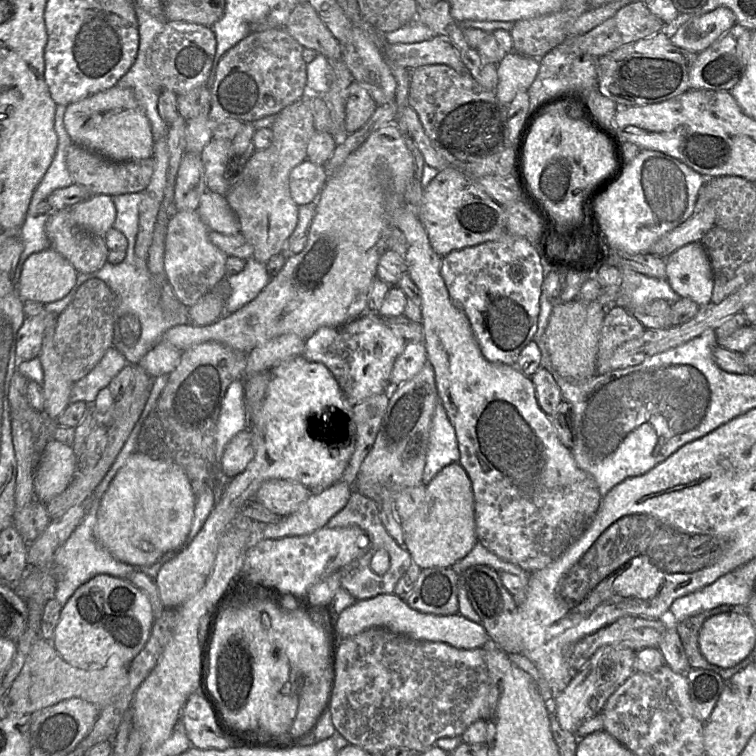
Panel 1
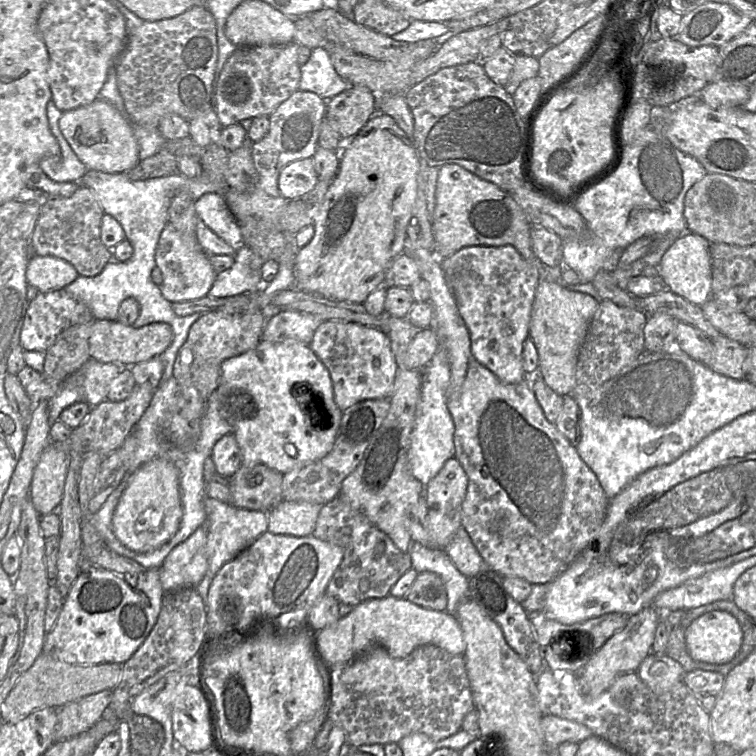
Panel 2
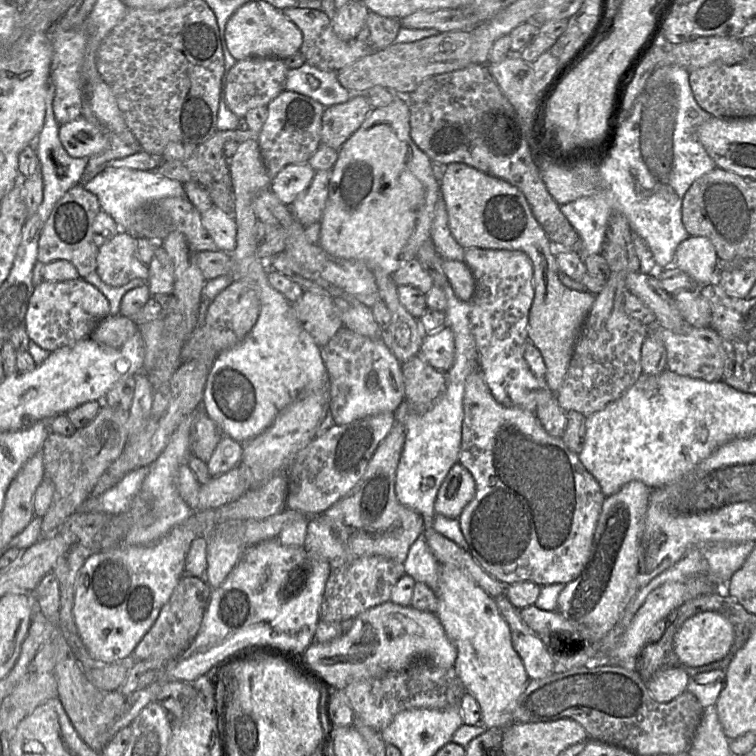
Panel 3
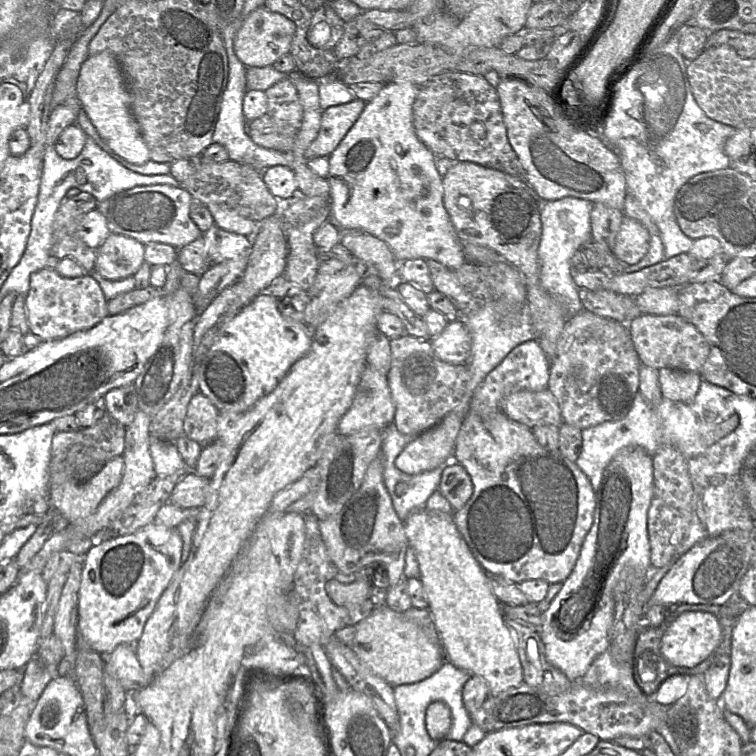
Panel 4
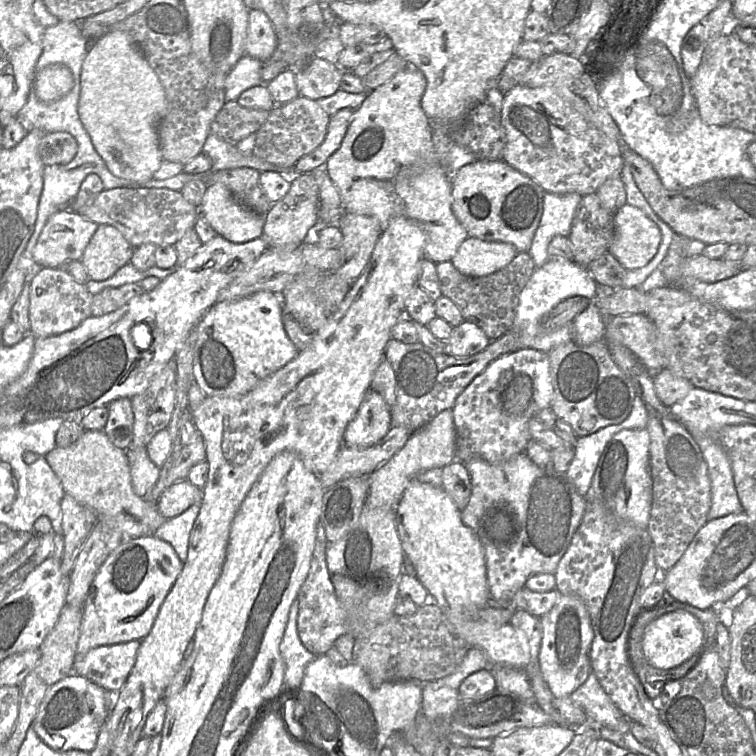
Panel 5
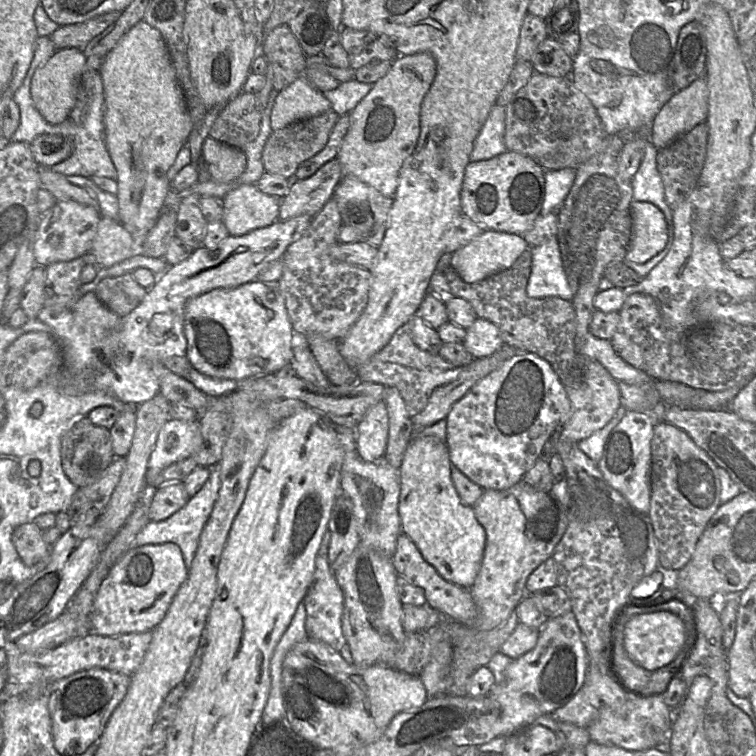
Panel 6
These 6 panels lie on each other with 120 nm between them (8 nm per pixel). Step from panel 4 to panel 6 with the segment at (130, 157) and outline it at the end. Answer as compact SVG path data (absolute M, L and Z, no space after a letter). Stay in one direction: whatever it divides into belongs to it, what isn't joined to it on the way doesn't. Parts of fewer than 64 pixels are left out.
M141 20L133 26L119 43L108 53L100 68L100 76L103 82L104 89L104 126L105 126L105 144L111 160L117 172L117 199L119 205L119 222L128 231L135 243L135 254L140 253L140 248L143 245L149 231L156 224L164 205L164 200L170 190L167 171L174 162L180 148L187 142L187 138L193 129L193 123L190 118L186 105L184 93L176 78L175 69L173 67L170 54L166 43L161 33Z

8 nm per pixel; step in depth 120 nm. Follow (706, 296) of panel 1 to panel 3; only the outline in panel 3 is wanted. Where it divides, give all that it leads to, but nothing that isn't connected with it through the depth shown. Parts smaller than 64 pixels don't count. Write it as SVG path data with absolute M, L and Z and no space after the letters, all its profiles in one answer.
M689 236L676 248L672 263L687 273L700 288L718 277L718 256L710 239Z

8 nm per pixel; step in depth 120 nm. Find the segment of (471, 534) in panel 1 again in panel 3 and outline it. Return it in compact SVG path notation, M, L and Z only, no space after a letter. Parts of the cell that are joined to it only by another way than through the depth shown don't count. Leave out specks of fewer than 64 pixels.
M459 462L454 464L443 480L434 503L435 514L458 518L475 495L475 481Z

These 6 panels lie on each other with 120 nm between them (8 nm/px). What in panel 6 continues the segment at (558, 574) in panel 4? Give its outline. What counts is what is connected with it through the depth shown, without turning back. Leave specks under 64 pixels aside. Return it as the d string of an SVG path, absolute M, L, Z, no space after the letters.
M523 480L505 490L484 490L472 506L475 516L486 532L486 546L480 571L469 591L478 608L476 629L490 631L508 619L526 595L529 575L544 561L553 556L555 547L563 537L568 518L566 509L556 502L549 493L535 489Z

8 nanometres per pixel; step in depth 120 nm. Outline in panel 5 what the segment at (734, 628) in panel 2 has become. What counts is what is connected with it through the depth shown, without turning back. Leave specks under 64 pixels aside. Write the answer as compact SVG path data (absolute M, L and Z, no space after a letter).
M686 610L661 615L645 628L642 649L648 663L655 668L671 669L685 663L704 649L704 630L700 621Z

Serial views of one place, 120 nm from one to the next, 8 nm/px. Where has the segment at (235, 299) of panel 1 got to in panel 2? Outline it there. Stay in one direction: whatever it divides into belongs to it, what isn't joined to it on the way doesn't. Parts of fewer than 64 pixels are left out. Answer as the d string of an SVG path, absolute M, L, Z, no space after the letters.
M243 245L235 254L234 265L217 274L209 290L210 297L230 297L253 291L263 291L267 282L262 278L264 260Z

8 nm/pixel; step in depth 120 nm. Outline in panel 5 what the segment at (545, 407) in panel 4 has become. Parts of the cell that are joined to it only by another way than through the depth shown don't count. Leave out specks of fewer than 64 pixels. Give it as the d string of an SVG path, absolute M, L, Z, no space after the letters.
M552 407L542 409L530 419L529 431L534 440L550 449L560 446L576 447L579 438Z

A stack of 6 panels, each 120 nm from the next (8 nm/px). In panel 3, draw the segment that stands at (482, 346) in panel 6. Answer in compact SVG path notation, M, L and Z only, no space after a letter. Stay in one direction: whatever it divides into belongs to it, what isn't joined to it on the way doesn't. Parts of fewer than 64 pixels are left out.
M443 327L424 335L418 356L433 368L446 372L454 361L454 336L450 328Z

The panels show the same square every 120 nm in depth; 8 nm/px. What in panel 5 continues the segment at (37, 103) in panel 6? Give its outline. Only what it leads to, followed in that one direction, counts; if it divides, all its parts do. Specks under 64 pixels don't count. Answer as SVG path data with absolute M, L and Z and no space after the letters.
M50 64L36 72L34 91L41 102L52 103L64 97L74 86L71 71L63 64Z

